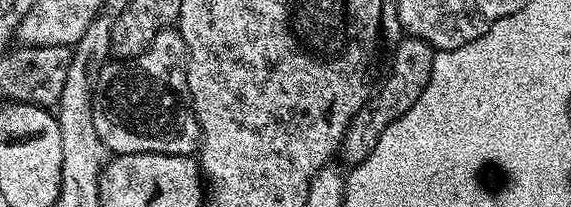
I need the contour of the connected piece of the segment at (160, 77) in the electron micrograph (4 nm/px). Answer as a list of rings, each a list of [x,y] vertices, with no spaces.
[[[174,27],[161,30],[153,38],[153,42],[141,54],[137,54],[128,60],[118,58],[107,62],[95,77],[94,108],[92,110],[92,122],[96,128],[101,143],[106,151],[111,154],[137,154],[138,152],[156,152],[157,154],[177,154],[178,156],[192,155],[199,146],[199,123],[191,109],[191,95],[187,85],[187,47],[181,38],[181,34]]]

